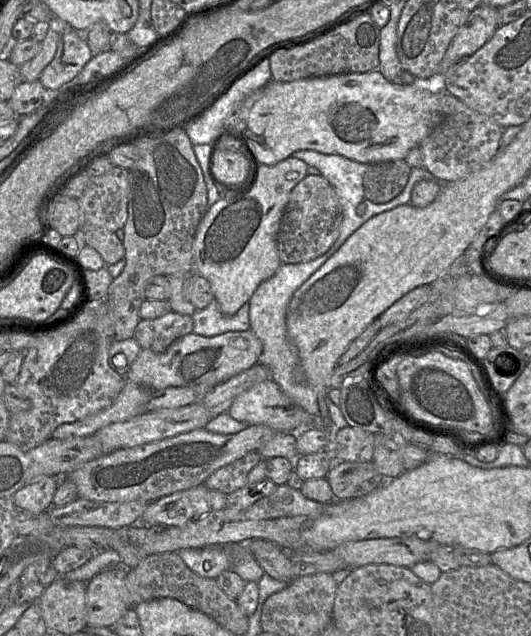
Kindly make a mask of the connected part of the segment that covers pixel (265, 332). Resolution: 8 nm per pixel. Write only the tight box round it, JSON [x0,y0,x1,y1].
[249,253,348,429]

